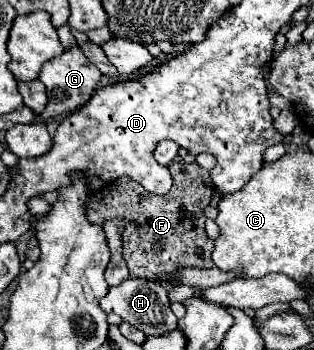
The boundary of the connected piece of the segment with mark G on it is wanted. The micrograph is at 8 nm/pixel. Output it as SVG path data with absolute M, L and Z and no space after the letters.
M78 45L64 51L56 61L48 61L48 65L44 65L44 69L40 71L40 81L46 85L46 93L50 97L50 107L44 109L42 119L46 121L46 119L58 117L58 115L72 113L80 105L88 103L100 83L100 77L102 77L102 73L86 59L86 55L82 53L82 49Z

